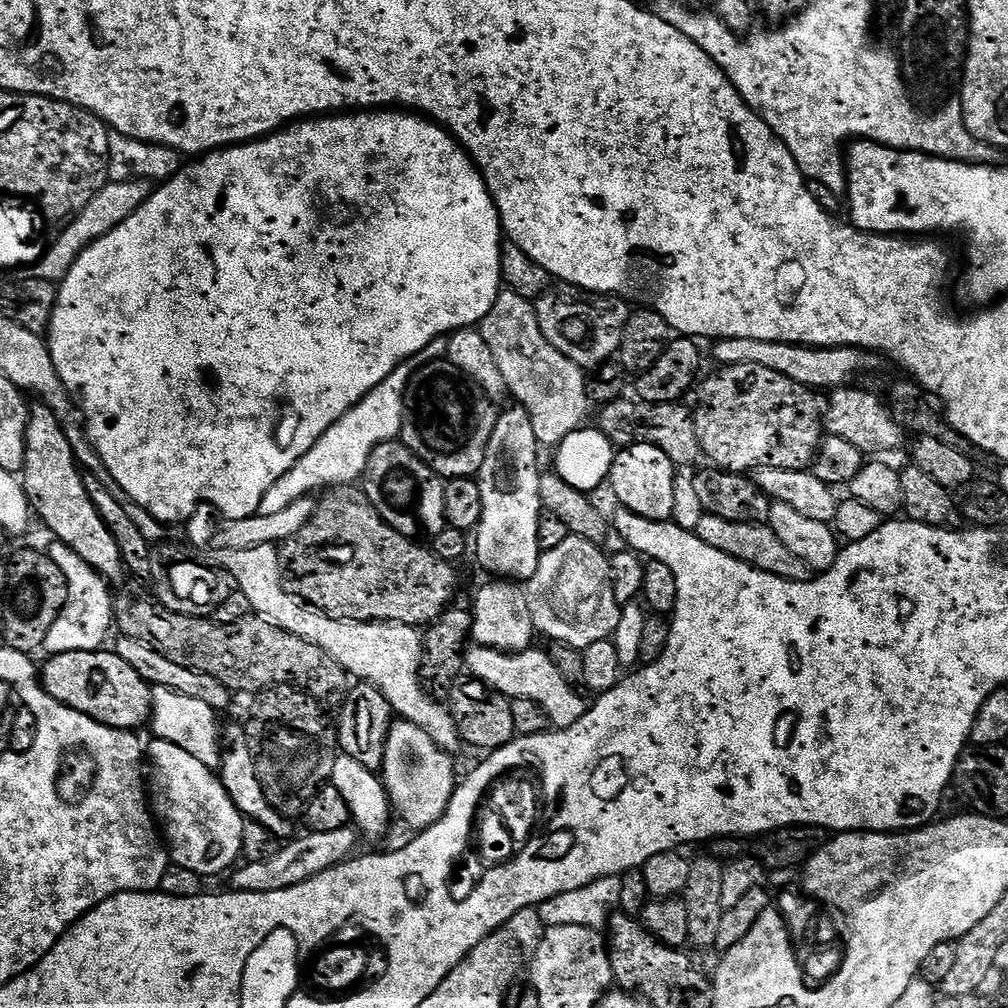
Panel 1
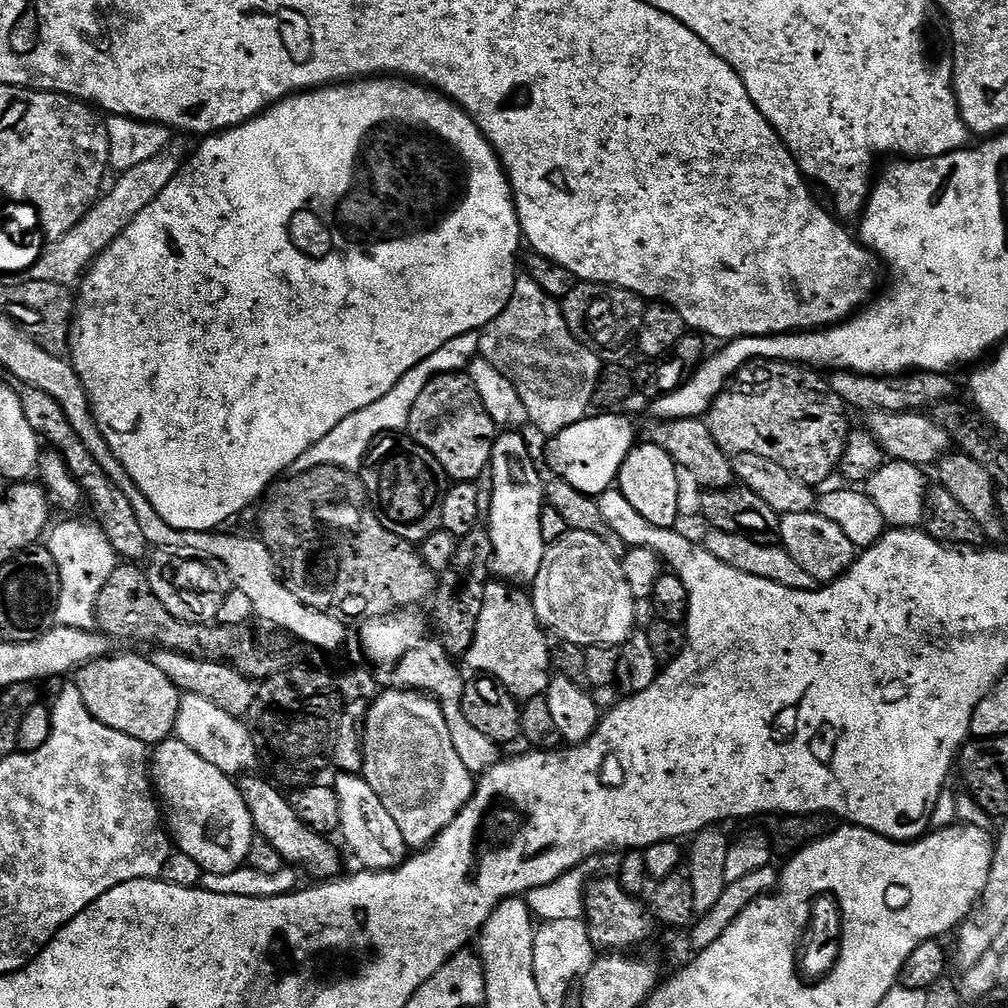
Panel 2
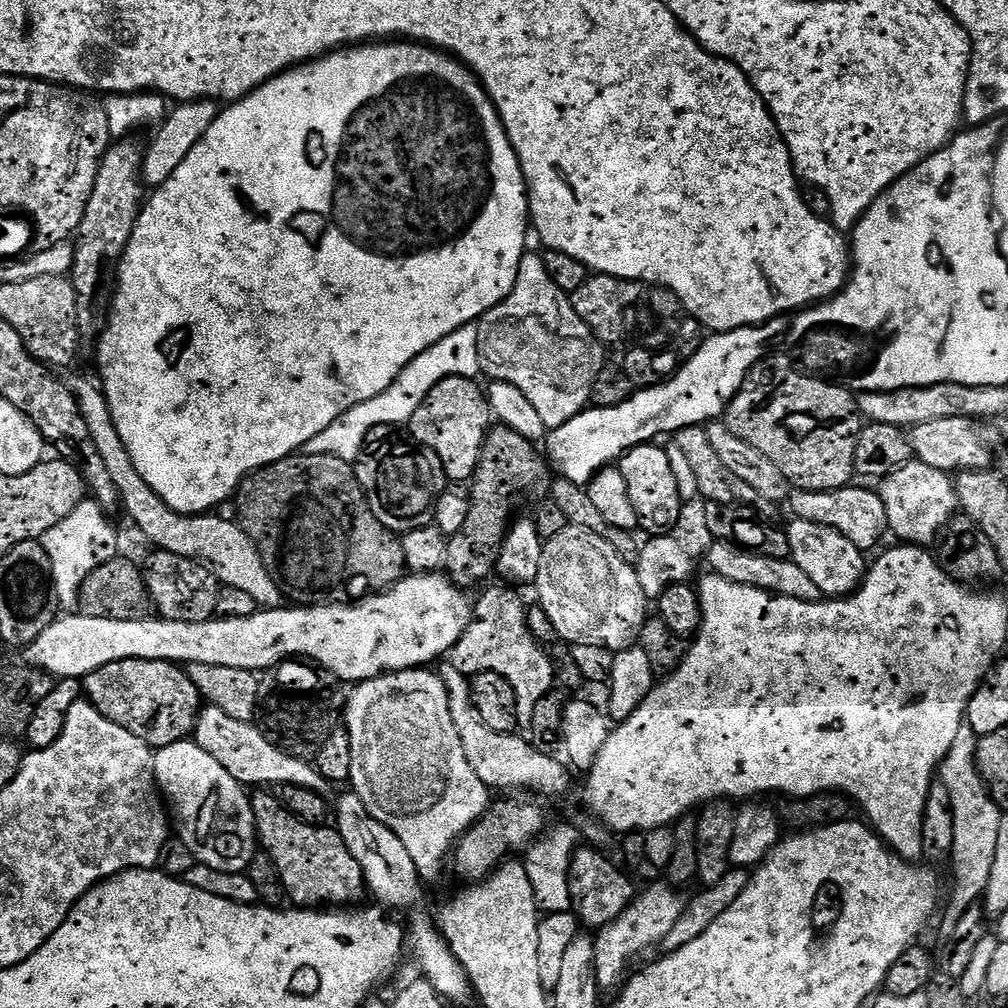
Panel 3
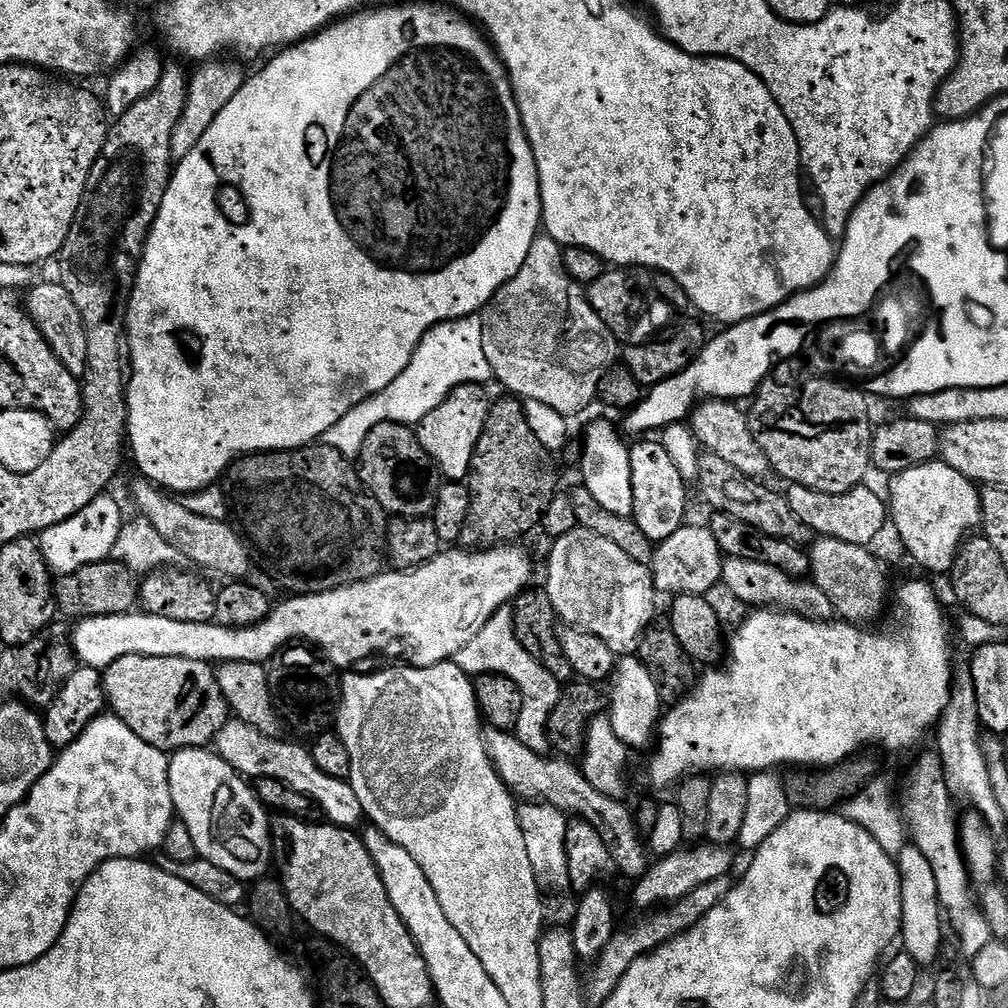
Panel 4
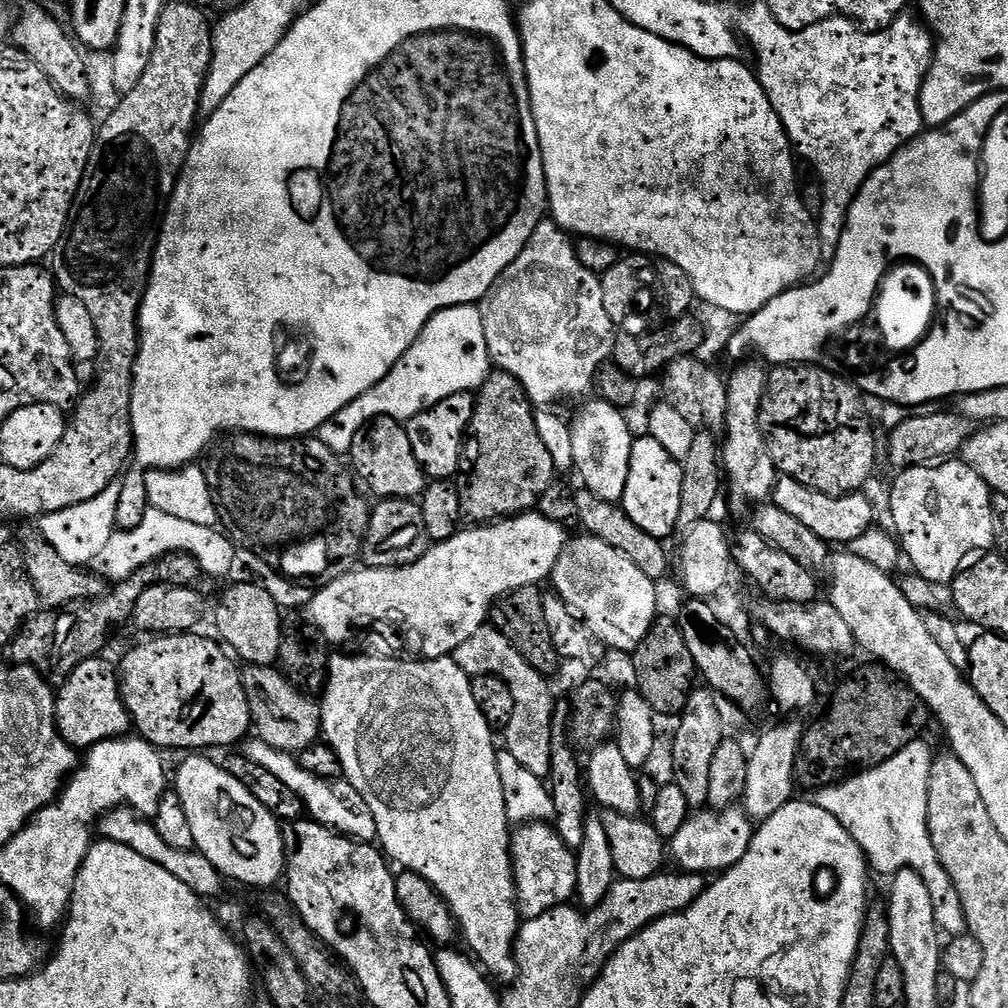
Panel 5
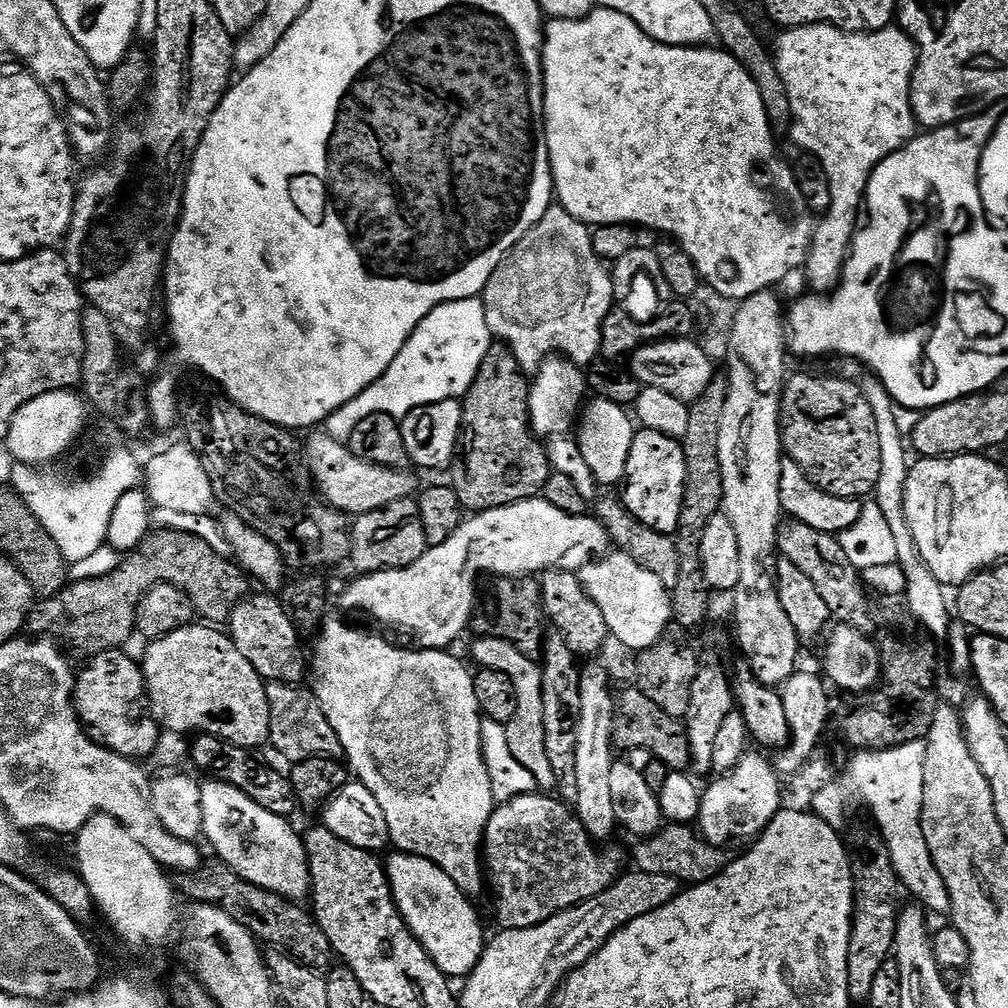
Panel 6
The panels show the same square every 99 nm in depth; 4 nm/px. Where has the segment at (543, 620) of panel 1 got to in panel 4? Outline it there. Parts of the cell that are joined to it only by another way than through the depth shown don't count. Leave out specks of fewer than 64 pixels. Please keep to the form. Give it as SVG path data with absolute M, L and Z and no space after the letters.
M579 526L570 530L570 534L555 537L551 544L546 591L557 617L565 625L597 636L617 657L633 655L639 649L640 637L653 623L652 615L656 612L658 593L651 571L645 565L634 562L634 558L630 558L630 554L623 552L619 546L614 546L614 542L602 538L602 534L594 534Z

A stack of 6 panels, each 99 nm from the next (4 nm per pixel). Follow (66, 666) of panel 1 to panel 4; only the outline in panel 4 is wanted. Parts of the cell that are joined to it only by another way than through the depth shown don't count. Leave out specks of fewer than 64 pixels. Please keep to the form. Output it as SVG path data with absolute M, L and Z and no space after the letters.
M130 654L113 662L103 669L104 694L111 711L142 738L155 748L162 748L172 754L182 748L203 748L211 745L222 726L230 719L230 709L222 690L218 686L216 668L206 660L190 658L158 658Z

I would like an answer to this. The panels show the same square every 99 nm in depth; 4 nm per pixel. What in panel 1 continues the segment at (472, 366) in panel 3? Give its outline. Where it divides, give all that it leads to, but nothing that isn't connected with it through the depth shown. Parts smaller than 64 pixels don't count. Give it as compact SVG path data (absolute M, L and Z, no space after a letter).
M441 338L430 342L430 346L426 346L426 350L422 350L417 356L409 358L407 364L397 366L390 378L370 390L370 394L366 394L346 415L334 422L334 426L330 426L330 430L326 430L326 434L322 434L318 442L314 442L312 449L293 468L286 470L286 474L282 474L282 478L278 478L278 482L274 482L270 490L266 490L259 514L279 514L303 496L316 494L319 488L331 490L355 485L363 477L372 451L379 444L399 437L400 428L404 424L404 392L408 389L413 371L435 365L447 355L447 339Z

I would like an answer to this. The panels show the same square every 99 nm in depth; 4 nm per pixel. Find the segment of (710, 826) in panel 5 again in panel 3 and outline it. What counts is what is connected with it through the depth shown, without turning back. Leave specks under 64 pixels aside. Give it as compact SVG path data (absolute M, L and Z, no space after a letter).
M667 882L661 884L652 884L648 889L641 891L633 900L622 915L617 918L614 923L608 924L604 929L595 937L596 941L596 981L599 982L601 989L613 990L619 989L625 983L626 977L629 975L630 967L628 963L631 962L635 956L640 956L643 952L648 952L652 947L663 945L667 940L670 930L674 930L674 925L678 922L678 918L682 918L684 909L686 907L686 896L683 896L683 891L677 890L673 885Z

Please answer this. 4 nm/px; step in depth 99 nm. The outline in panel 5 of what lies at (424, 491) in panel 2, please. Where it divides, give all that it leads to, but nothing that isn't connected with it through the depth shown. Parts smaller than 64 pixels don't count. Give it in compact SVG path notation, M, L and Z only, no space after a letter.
M389 416L374 418L364 424L362 430L358 430L352 443L350 459L355 475L359 479L361 476L368 483L369 490L376 498L416 500L424 495L424 489L430 483L428 477L424 475L422 466L418 466L418 458L414 458L407 427Z

